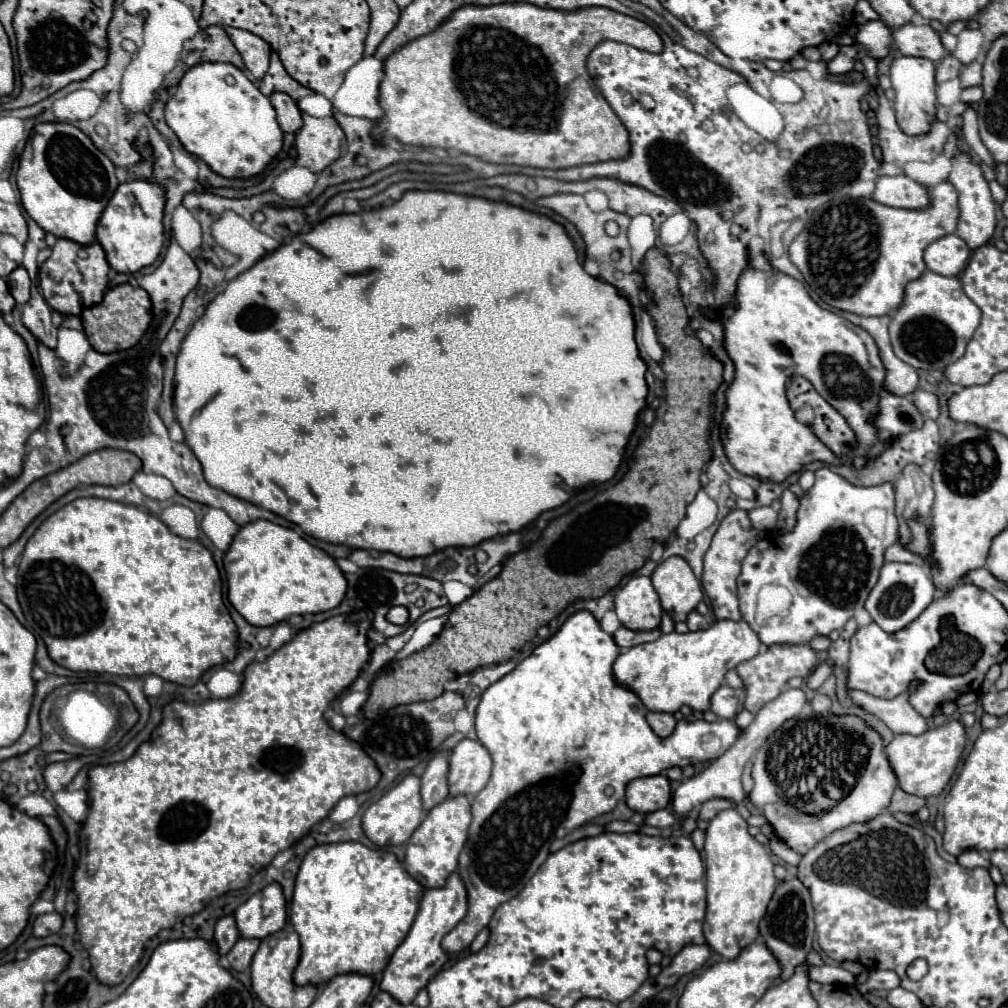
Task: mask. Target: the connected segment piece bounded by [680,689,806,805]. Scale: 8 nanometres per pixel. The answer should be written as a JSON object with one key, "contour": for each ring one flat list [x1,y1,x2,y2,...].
{"contour":[[786,689,782,691,774,701,770,701,768,705,764,705,756,719,752,721,750,727,746,727,742,731,742,735,738,737,738,741,718,759,714,759,702,773,690,777,690,779,684,779,680,785,694,785,694,799,698,799,698,805,702,805,704,801,708,799,714,799,714,797,724,797,724,799,730,799,734,801,736,805,742,805,744,801,744,791,742,791,742,783,740,783,740,777,742,777,742,769,744,765,752,759,752,755,760,749,760,745,764,745,764,741,776,731,780,729,780,725,788,719,792,719,802,707,806,705,806,695,802,689]]}

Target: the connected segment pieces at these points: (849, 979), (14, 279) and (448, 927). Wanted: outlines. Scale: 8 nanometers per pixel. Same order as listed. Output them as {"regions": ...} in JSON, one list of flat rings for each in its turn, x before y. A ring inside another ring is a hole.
{"regions":[[[810,965,810,973,808,977,816,983,840,983,840,985,854,985,854,975,846,969,842,969,840,965,820,965,814,967]],[[24,267,14,269,14,271,8,275,6,281,8,281,8,287,10,287,12,297,14,297,20,305,26,303,28,297,30,297,30,277,28,277,26,269,24,269]],[[452,873,446,881,446,887,442,889,430,889,424,893,420,901,420,911,406,935,406,939,398,945,394,951,388,967,384,969,382,981,380,981,380,991,386,991,396,997,396,989,402,987,402,1003,408,1005,414,1001,418,991,426,987,432,975,436,975,442,965,446,963,446,953,440,947,440,941,446,933,450,933,466,915,468,911,468,901,466,901,466,889,458,877,458,873]]]}

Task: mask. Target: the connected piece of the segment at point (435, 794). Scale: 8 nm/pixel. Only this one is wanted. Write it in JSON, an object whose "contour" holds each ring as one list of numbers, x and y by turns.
{"contour":[[436,753,436,757,428,763,426,773,422,775,422,805,424,811,432,809,432,805,438,805,448,797,448,783,446,783,446,773,448,773,448,755,450,753]]}

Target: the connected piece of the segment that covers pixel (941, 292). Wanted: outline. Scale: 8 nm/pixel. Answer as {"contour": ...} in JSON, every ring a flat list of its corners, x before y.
{"contour":[[924,271,920,279,908,283,904,303,890,323,890,343,904,363,924,371,944,371,956,363,980,325,980,309,966,297,956,277,942,277]]}

